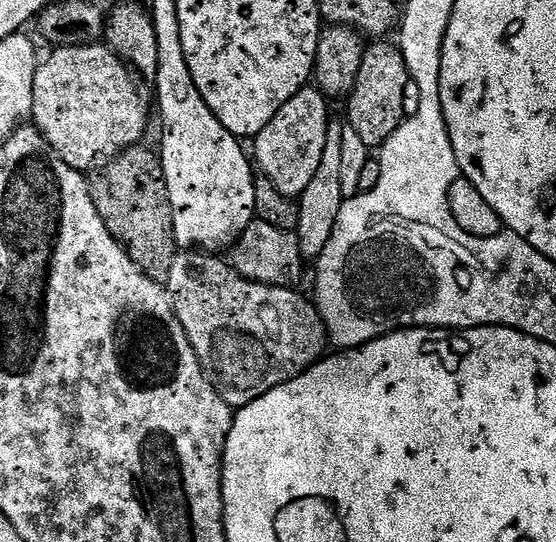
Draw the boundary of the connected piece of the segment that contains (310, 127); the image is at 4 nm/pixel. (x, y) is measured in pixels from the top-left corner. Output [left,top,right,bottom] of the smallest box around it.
[255,85,330,197]

